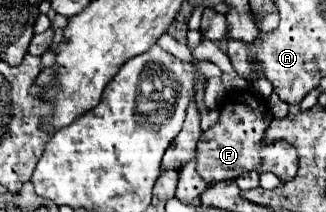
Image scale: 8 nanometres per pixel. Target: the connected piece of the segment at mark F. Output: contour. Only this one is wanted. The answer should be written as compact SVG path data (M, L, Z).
M230 92L228 98L224 98L224 106L220 106L220 120L206 132L202 132L198 148L196 148L196 160L198 160L198 174L208 182L220 182L228 178L238 178L244 170L256 170L256 172L274 172L282 182L288 182L294 178L298 170L298 154L292 144L278 140L270 146L262 144L264 130L268 128L272 120L272 112L268 110L268 104L260 100L252 92Z

